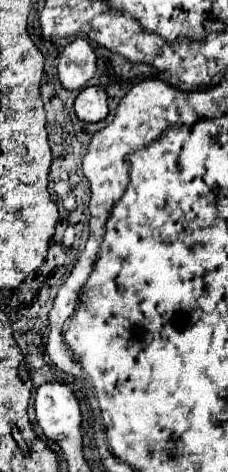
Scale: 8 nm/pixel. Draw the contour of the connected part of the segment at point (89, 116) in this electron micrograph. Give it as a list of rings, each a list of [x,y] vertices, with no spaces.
[[[86,87],[74,101],[80,121],[102,121],[108,115],[108,95],[102,87]]]

